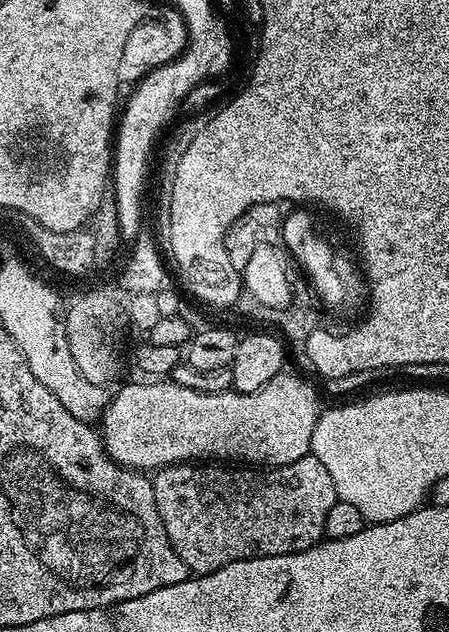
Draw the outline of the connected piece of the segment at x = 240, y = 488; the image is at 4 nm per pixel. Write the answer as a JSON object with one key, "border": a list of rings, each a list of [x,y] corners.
{"border":[[[305,453],[297,461],[280,467],[244,469],[239,465],[196,465],[194,462],[174,463],[154,472],[155,500],[165,533],[188,572],[208,575],[233,561],[277,557],[301,553],[323,538],[325,517],[337,501],[333,477],[317,457]]]}

